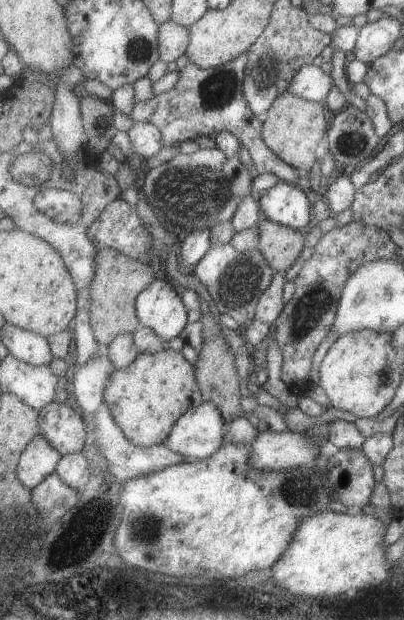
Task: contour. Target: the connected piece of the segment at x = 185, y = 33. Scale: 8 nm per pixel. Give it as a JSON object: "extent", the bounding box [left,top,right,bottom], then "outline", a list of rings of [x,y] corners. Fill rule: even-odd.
{"extent":[160,19,192,64],"outline":[[[174,19],[161,25],[160,50],[162,61],[166,64],[179,61],[183,55],[188,53],[192,42],[192,31],[190,28],[177,23]]]}

